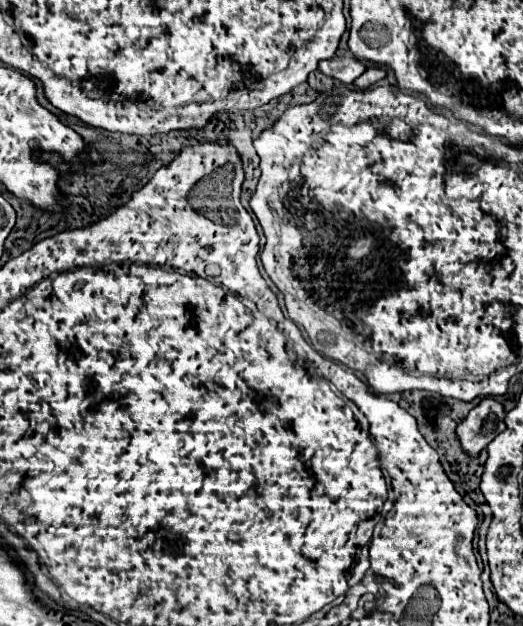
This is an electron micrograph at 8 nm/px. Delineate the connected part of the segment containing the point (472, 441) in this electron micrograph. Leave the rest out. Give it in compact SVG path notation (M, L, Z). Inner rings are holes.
M484 398L478 406L470 410L464 422L456 428L462 448L470 456L478 456L480 450L484 450L492 442L492 438L506 428L504 418L506 418L504 406L494 398Z

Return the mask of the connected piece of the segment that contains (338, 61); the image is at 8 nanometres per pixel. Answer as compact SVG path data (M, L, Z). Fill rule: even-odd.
M334 56L330 60L322 60L318 64L318 70L324 76L336 78L344 84L352 84L366 70L366 66L356 58L338 58L338 56Z

